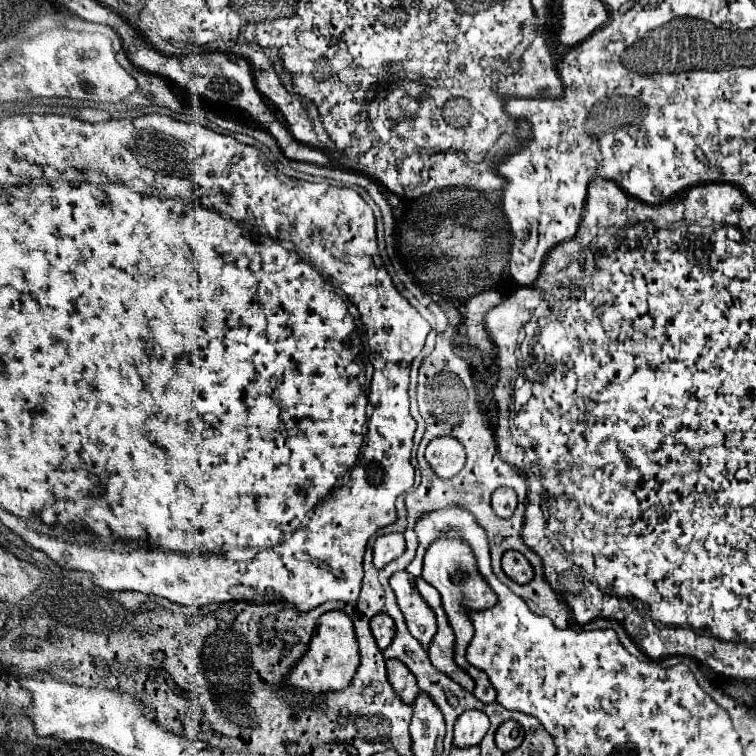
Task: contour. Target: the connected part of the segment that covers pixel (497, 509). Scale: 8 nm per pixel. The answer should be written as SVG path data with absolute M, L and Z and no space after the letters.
M499 488L493 492L493 498L491 498L491 506L493 506L493 512L501 518L509 518L513 516L515 512L515 506L517 506L517 494L509 488Z

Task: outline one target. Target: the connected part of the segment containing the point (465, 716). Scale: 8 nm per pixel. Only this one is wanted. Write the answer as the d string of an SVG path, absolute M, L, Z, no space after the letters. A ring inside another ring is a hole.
M467 710L455 722L453 746L455 748L473 748L483 740L487 730L489 730L489 718L479 710Z

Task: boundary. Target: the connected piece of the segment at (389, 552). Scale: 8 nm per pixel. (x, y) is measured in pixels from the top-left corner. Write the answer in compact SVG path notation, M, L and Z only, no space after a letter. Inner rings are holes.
M387 534L379 536L373 546L373 564L377 570L381 570L391 560L399 558L405 552L405 538L403 534Z

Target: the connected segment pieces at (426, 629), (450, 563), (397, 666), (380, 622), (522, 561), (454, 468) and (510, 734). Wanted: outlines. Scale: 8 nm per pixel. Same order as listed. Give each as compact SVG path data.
M405 570L395 572L391 576L389 584L397 596L397 604L405 616L409 632L427 650L427 646L431 644L431 640L435 636L437 622L435 622L433 610L427 606L427 602L421 598L421 594L415 588L415 576L409 576L409 572L405 572Z
M443 538L443 540L437 540L429 546L429 550L425 552L425 566L423 566L423 580L427 584L431 584L439 594L441 594L441 600L443 600L443 608L445 608L445 614L449 618L449 624L453 628L453 634L455 634L455 662L473 678L475 682L475 690L473 694L483 702L483 704L493 704L495 702L495 690L493 686L489 684L489 678L485 672L481 672L479 668L471 666L465 658L465 648L469 646L471 638L473 638L473 622L469 618L469 612L479 612L479 610L485 610L485 608L491 608L495 602L497 602L497 596L495 592L487 586L487 582L479 576L477 568L475 568L475 558L473 558L473 552L471 548L459 540L459 538Z
M387 660L387 678L389 678L393 692L401 698L401 702L413 704L413 700L419 692L419 686L417 686L413 672L397 660Z
M377 614L373 620L371 620L371 632L375 636L375 642L381 650L385 650L391 640L393 640L393 634L395 634L395 624L391 620L391 616L387 614Z
M509 550L509 552L503 554L501 564L503 564L503 572L505 572L509 578L513 578L517 584L527 584L527 582L531 582L531 578L533 578L533 568L531 568L531 564L527 562L527 558L525 558L523 554L519 554L519 552L515 552L515 550Z
M441 436L429 442L425 450L425 460L433 468L433 472L437 472L437 476L451 478L465 464L465 450L455 438Z
M503 722L499 728L497 728L497 734L495 734L495 744L497 748L501 748L503 752L511 752L515 750L519 744L523 742L523 730L519 728L517 722Z

